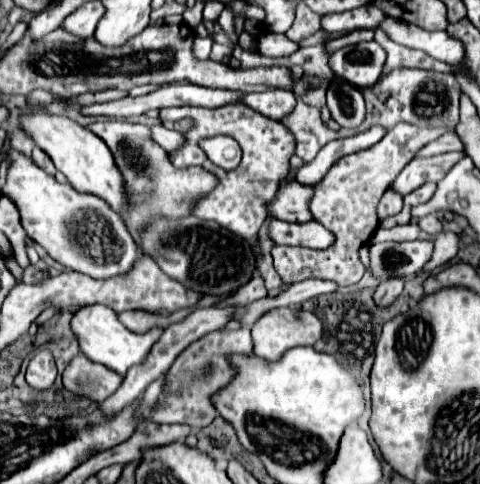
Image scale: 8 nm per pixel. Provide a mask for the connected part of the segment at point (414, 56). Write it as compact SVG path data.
M378 26L376 30L374 30L374 40L380 44L380 46L384 46L384 50L386 50L386 54L388 54L388 58L386 58L386 70L384 70L384 74L388 72L388 70L392 70L392 68L396 68L396 66L408 66L408 68L424 68L424 70L440 70L440 72L452 72L452 66L450 64L446 64L446 62L440 62L440 60L434 60L434 58L430 58L428 54L424 54L422 50L414 50L414 48L406 48L406 46L402 46L402 44L396 44L394 40L390 40L390 36Z

